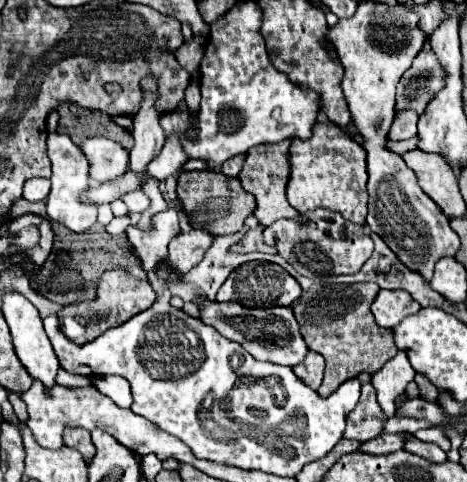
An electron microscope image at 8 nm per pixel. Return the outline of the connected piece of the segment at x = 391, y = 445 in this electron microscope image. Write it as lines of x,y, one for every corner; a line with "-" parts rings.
383,434
375,440
369,440
365,444
359,446
359,452
365,452
365,454
389,454
389,452
397,452
403,448
401,444
403,440
403,434

